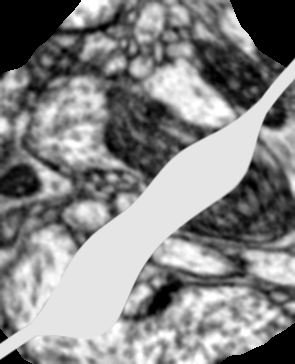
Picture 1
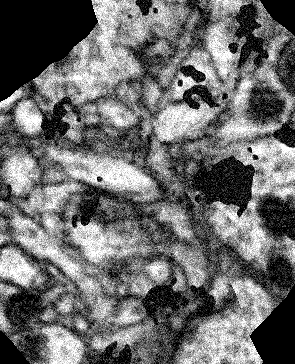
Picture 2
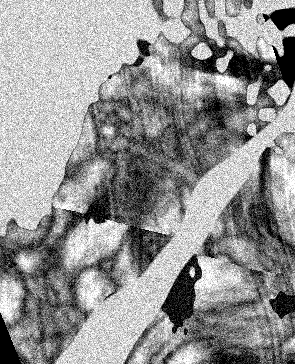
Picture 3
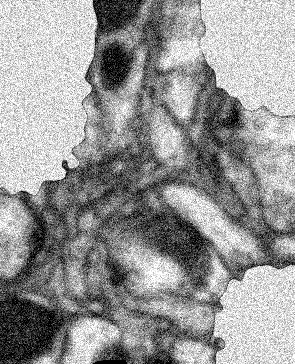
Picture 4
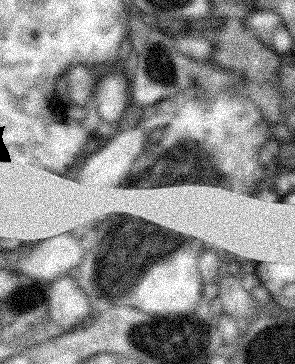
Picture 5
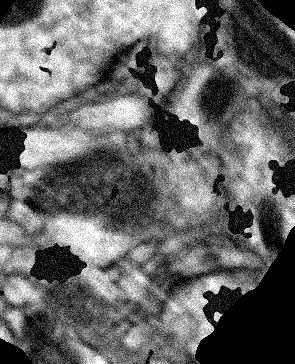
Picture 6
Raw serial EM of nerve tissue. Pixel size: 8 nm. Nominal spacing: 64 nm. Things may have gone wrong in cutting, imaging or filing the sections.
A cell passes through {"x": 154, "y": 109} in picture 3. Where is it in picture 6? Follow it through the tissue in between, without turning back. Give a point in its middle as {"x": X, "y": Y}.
{"x": 89, "y": 218}

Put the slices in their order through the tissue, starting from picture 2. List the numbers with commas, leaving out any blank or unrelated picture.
2, 4, 3, 6, 1, 5

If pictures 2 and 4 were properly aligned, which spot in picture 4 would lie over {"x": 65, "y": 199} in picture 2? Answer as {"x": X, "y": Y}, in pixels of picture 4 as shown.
{"x": 207, "y": 266}

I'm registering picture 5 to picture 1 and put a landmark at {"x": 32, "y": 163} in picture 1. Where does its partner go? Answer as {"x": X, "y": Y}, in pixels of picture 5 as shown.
{"x": 173, "y": 88}

